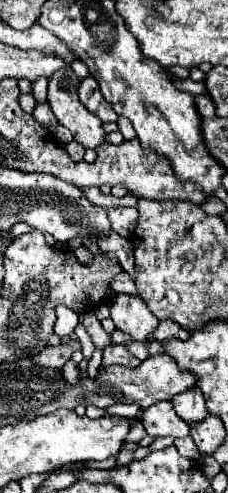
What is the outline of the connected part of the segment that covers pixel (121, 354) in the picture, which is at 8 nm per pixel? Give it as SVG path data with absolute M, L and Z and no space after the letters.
M106 346L104 348L104 360L102 360L102 366L112 366L112 364L120 364L120 366L126 366L126 368L136 368L140 364L140 360L136 356L132 356L124 346Z

